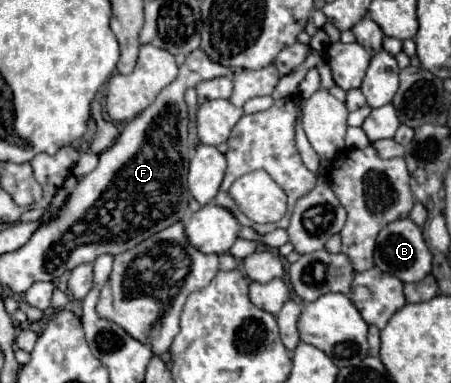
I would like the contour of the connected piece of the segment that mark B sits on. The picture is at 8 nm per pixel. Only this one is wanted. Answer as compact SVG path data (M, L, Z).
M399 218L399 220L391 222L389 226L385 226L381 230L381 234L377 236L377 248L375 248L373 262L379 270L397 276L403 282L419 282L421 278L425 278L431 272L433 254L429 252L427 244L423 240L423 230L411 218Z

